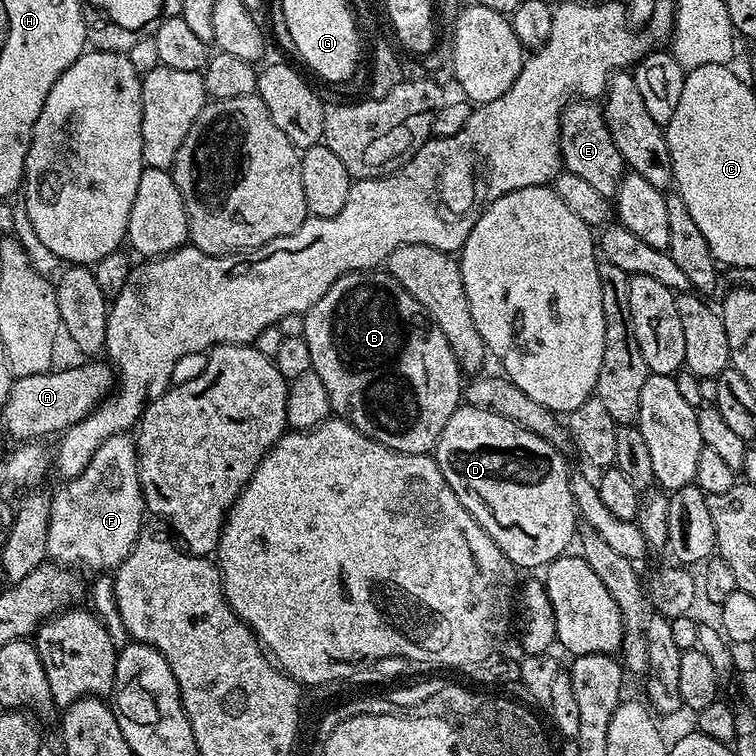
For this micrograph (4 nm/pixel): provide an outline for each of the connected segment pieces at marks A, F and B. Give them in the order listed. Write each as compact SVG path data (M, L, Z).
M80 362L61 372L49 370L42 374L15 377L10 386L10 398L2 410L4 428L16 442L36 442L47 432L64 433L67 428L86 419L114 391L114 372L107 363Z
M131 435L111 436L94 450L94 458L86 462L82 474L71 477L65 488L60 488L51 497L50 534L48 555L56 564L72 570L85 568L91 574L108 574L119 568L120 563L134 550L140 529L145 527L146 509L140 492L140 467L136 457L136 442Z
M369 270L351 272L342 278L338 278L338 282L334 282L330 286L330 290L326 290L326 294L322 294L322 298L318 298L318 302L314 302L310 311L303 313L303 317L303 338L306 346L310 346L312 371L316 372L318 378L322 378L322 382L326 385L326 394L330 394L333 413L339 419L346 420L349 424L354 425L358 431L369 436L374 442L378 442L390 450L402 454L418 454L419 456L431 453L440 441L442 430L446 430L446 422L450 422L450 418L456 413L456 409L461 407L462 380L460 384L460 376L462 377L462 369L456 361L454 350L450 350L450 342L446 342L446 334L442 334L442 330L438 330L438 326L432 321L428 311L393 276L389 276L387 271Z

